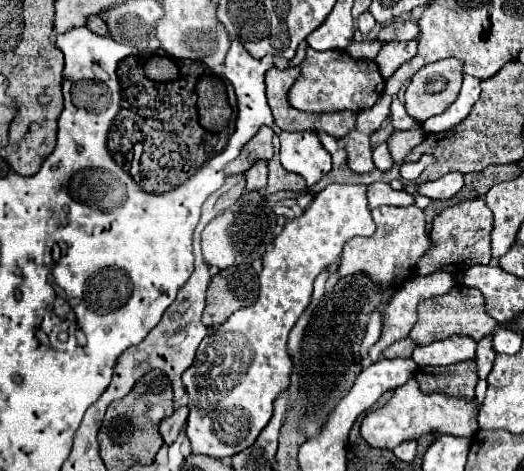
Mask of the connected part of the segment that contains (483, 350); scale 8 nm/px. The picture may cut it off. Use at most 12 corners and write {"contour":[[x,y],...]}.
{"contour":[[492,334],[478,342],[476,364],[478,376],[486,378],[492,370],[496,352]]}

